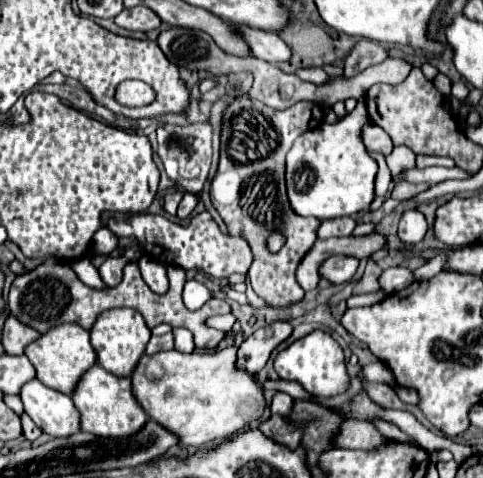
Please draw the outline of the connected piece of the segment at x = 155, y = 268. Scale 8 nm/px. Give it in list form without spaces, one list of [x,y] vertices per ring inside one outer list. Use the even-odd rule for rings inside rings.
[[[146,254],[140,258],[138,262],[140,272],[144,282],[150,286],[150,290],[154,290],[156,294],[164,294],[168,290],[168,278],[166,278],[166,266],[148,258]]]

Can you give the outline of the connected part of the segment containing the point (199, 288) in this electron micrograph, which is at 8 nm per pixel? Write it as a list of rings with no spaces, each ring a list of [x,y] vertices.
[[[196,280],[186,282],[186,286],[184,286],[184,304],[186,304],[188,310],[202,308],[210,298],[214,298],[214,296],[204,284],[200,284]]]

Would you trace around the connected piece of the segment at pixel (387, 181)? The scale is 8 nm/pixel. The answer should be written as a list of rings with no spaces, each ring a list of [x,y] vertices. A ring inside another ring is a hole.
[[[370,152],[374,156],[374,160],[378,162],[378,174],[376,174],[376,184],[374,184],[374,190],[376,190],[376,196],[386,196],[390,192],[390,186],[392,186],[392,178],[390,178],[390,170],[384,162],[384,156],[382,154],[376,154],[376,152]]]

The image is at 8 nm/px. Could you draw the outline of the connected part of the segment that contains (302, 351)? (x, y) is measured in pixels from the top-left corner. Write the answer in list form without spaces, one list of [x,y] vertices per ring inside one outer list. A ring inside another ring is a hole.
[[[314,330],[308,336],[296,340],[286,350],[278,352],[274,360],[274,370],[284,380],[300,382],[308,394],[318,398],[330,398],[344,394],[350,388],[350,374],[346,370],[346,360],[340,344],[332,338],[332,334],[324,330]]]

